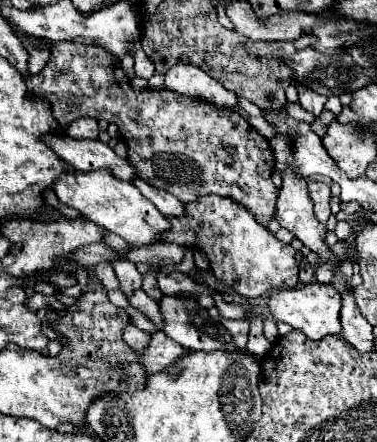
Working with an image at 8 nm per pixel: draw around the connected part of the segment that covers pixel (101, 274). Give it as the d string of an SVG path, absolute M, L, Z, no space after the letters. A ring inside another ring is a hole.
M99 263L99 265L95 267L95 273L97 273L99 281L107 283L107 291L119 289L119 281L117 281L117 275L115 275L115 271L111 269L111 263Z

